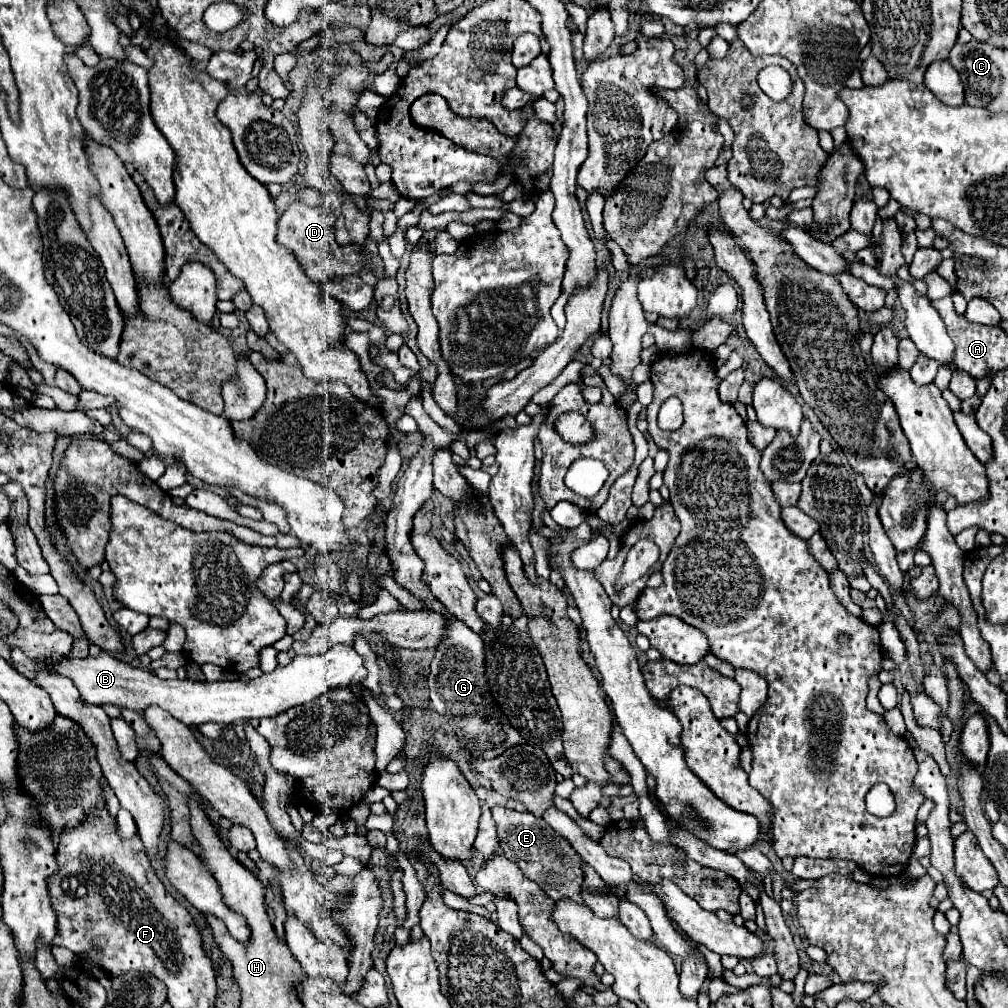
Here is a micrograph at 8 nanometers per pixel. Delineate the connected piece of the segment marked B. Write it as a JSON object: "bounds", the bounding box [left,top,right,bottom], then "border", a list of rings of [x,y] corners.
{"bounds":[53,645,369,727],"border":[[[335,645],[321,655],[295,657],[289,665],[277,667],[273,673],[263,673],[259,679],[251,679],[247,683],[243,681],[193,683],[189,679],[161,681],[149,669],[131,667],[129,663],[117,661],[109,653],[99,653],[97,657],[87,657],[87,659],[65,659],[63,657],[63,659],[57,659],[57,663],[53,665],[53,671],[69,677],[79,689],[83,701],[87,703],[93,703],[93,705],[113,703],[117,707],[127,707],[133,711],[139,711],[149,705],[159,705],[165,711],[169,711],[175,719],[191,727],[205,723],[205,721],[215,721],[225,727],[225,725],[231,725],[243,719],[273,717],[299,703],[309,703],[311,699],[317,699],[329,689],[361,683],[369,675],[365,667],[365,659],[355,651],[353,645]]]}

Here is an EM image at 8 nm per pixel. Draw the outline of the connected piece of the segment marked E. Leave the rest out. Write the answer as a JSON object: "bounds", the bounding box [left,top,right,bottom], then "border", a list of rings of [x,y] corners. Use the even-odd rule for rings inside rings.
{"bounds":[493,805,583,903],"border":[[[505,805],[493,807],[493,821],[499,835],[499,851],[511,859],[527,879],[535,881],[553,901],[571,897],[579,903],[581,899],[581,883],[583,883],[583,869],[577,851],[563,839],[563,835],[551,831],[551,825],[545,819],[535,817],[533,813],[519,813],[507,809]]]}

